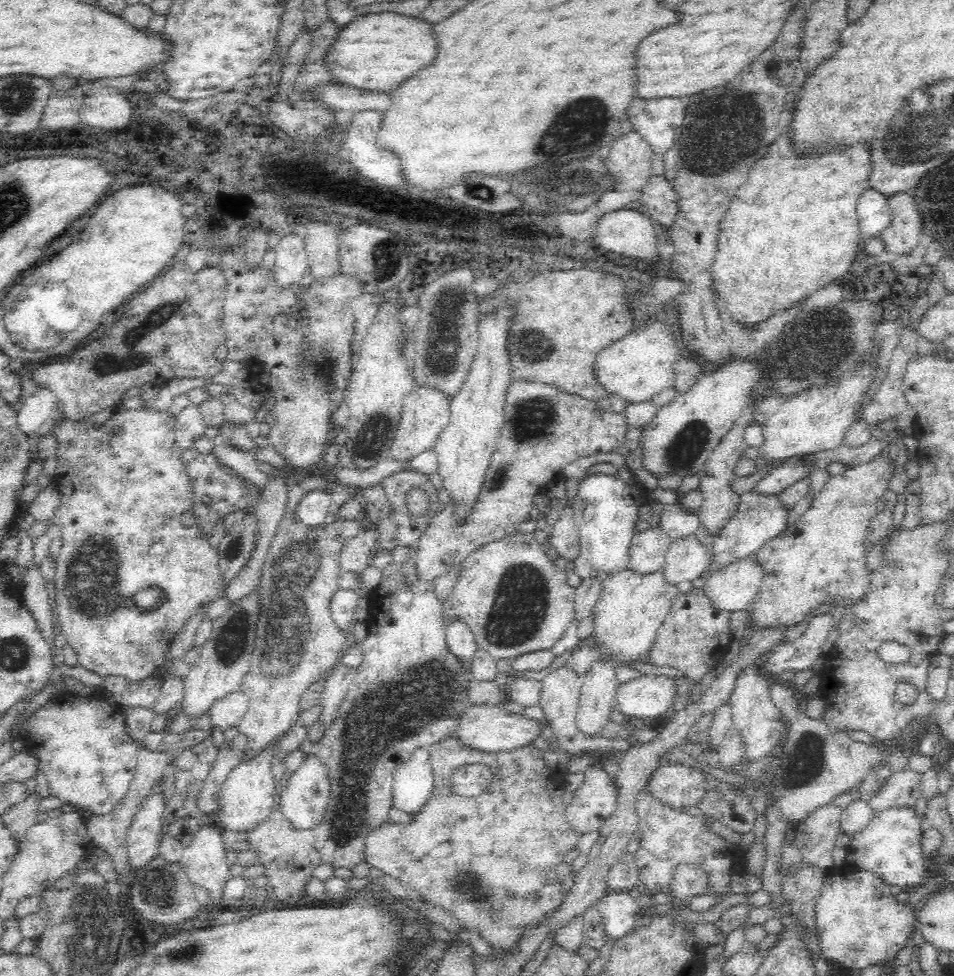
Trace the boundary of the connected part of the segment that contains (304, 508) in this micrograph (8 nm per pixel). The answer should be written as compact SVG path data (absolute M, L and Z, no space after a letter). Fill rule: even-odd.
M315 489L300 500L295 515L303 524L306 524L306 527L315 527L325 522L331 509L334 509L334 506L330 491Z

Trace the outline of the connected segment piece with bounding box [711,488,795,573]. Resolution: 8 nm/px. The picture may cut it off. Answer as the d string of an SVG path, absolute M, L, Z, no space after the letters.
M755 488L750 492L743 493L740 499L736 514L728 522L728 526L724 528L724 536L720 536L715 543L714 541L711 542L711 545L714 546L711 556L711 570L713 573L734 562L752 557L763 543L775 538L790 526L790 523L788 523L790 512L794 512L795 508L790 509L780 499L780 494L762 493Z

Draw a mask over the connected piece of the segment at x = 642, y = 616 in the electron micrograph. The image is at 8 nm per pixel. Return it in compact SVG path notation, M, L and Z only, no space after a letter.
M628 569L607 577L600 584L601 594L592 612L592 650L597 651L596 660L610 663L614 668L651 663L658 629L662 626L672 602L680 594L677 588L664 583L662 569L650 575Z

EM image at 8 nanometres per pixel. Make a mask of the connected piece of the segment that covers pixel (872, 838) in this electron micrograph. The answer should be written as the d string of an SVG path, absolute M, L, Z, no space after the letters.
M889 808L873 813L869 823L853 834L846 846L846 863L861 871L872 871L890 886L900 886L903 890L914 889L929 874L926 857L920 853L920 824L914 808Z

